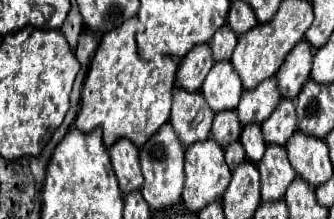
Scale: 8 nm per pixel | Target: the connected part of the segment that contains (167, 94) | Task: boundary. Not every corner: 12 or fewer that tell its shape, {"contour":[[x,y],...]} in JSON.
{"contour":[[132,16],[102,36],[76,128],[140,148],[170,118],[176,62]]}

